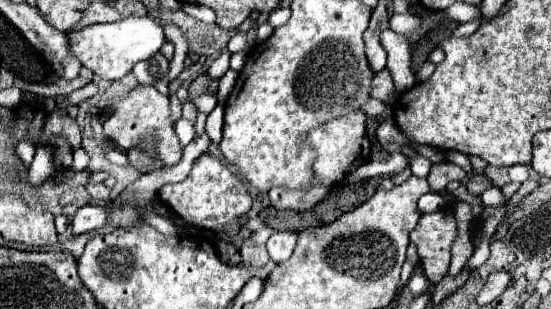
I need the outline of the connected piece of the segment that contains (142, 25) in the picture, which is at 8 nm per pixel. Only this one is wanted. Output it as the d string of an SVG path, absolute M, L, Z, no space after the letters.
M128 17L116 23L94 23L78 31L70 31L68 39L70 53L94 75L110 81L122 79L138 61L148 59L160 51L162 43L166 41L162 27L156 25L150 17Z

